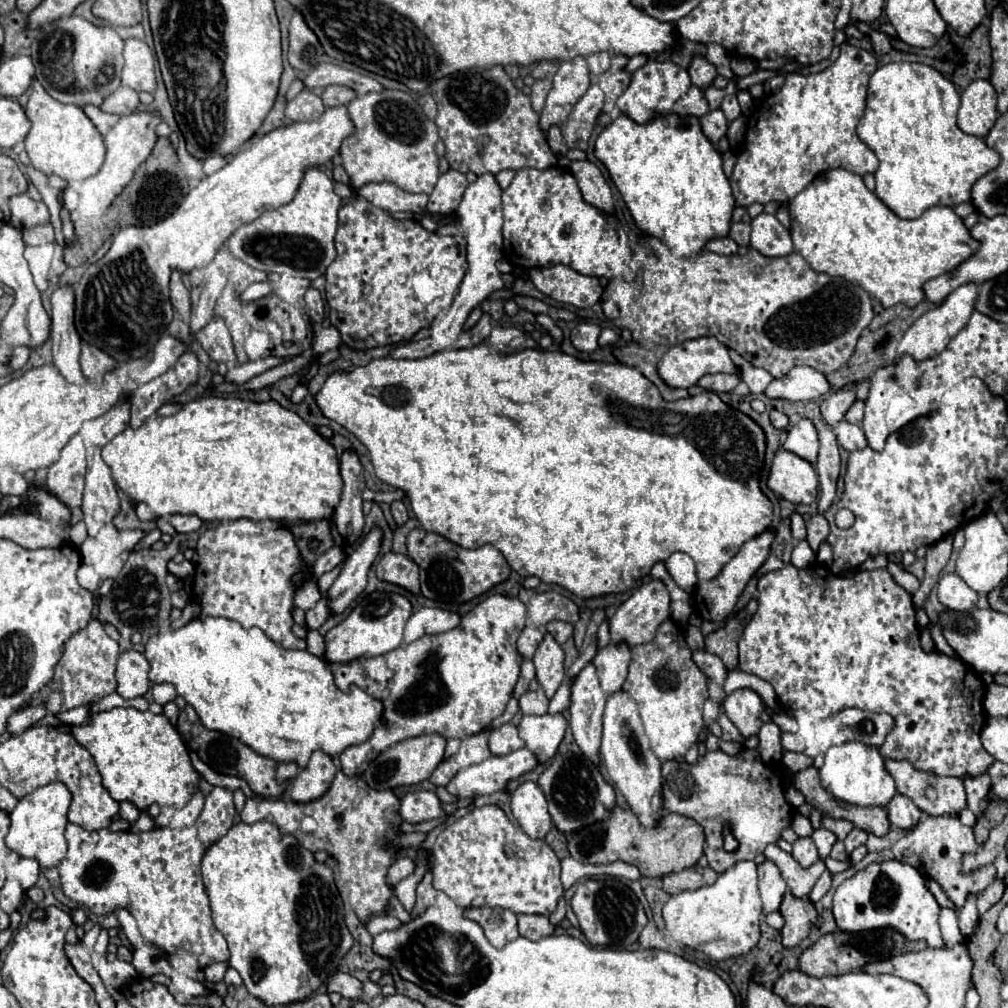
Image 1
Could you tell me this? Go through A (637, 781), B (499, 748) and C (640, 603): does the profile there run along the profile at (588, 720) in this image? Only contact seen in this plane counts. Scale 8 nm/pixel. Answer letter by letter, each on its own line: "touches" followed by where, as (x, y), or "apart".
A: touches (601, 730)
B: apart
C: apart

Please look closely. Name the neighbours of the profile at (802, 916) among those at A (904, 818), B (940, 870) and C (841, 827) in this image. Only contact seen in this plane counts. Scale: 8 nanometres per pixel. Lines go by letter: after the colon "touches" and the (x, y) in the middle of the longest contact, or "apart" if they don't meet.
A: apart
B: apart
C: apart

